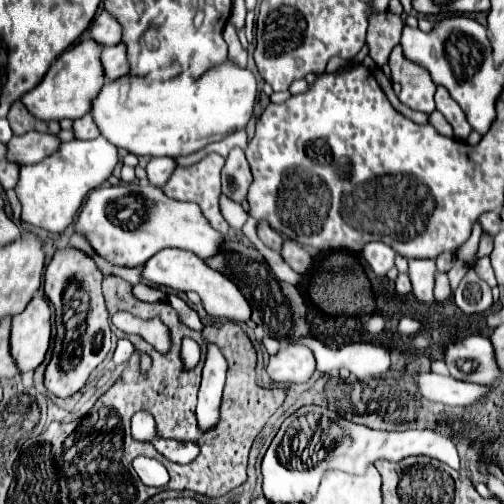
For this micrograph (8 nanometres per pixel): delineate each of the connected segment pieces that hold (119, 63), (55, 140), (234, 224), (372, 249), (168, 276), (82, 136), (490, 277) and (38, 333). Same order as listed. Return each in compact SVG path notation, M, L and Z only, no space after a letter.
M117 44L117 46L107 46L103 50L103 68L109 80L115 80L119 76L129 74L129 66L127 66L127 46Z
M27 132L23 136L13 136L9 140L7 158L17 164L37 164L43 158L51 156L55 150L59 150L59 146L61 140L55 134Z
M221 196L221 210L231 228L241 228L247 222L247 212L243 210L243 206L225 196Z
M369 242L361 254L377 276L387 276L395 266L395 250L383 242Z
M167 248L167 250L157 252L153 258L145 262L143 278L153 284L167 286L173 290L183 290L183 292L195 290L201 296L201 304L209 316L225 318L231 322L249 322L251 318L251 304L247 302L247 298L243 298L241 290L225 274L219 274L217 270L209 268L207 262L201 260L193 252L179 250L179 248Z
M91 114L75 120L75 122L73 122L73 128L75 128L75 136L77 136L79 140L93 140L93 138L99 136L99 128L95 126Z
M489 256L479 259L474 269L479 277L485 280L489 286L497 286L497 282L495 282L495 274Z
M35 296L27 308L13 318L11 356L21 372L35 370L47 354L51 342L51 310L43 296Z

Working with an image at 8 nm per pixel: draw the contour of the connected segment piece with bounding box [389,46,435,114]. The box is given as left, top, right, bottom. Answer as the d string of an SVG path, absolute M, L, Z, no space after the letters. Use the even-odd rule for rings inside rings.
M401 46L393 48L389 58L389 68L393 82L401 84L399 100L413 110L431 114L435 110L433 102L435 82L431 82L431 74L427 74L427 70L423 70L421 66L407 62L407 58L403 58Z

